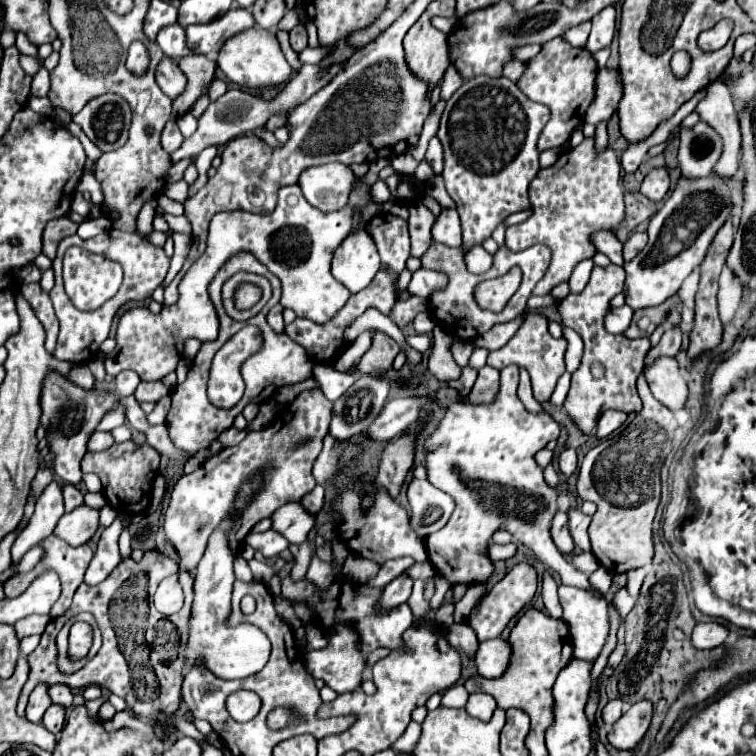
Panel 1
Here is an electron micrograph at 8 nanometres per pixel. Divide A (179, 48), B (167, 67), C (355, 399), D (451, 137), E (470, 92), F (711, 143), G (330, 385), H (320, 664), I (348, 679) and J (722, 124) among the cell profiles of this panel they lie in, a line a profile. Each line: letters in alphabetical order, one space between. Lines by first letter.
A
B
C
D E
F
G
H I
J

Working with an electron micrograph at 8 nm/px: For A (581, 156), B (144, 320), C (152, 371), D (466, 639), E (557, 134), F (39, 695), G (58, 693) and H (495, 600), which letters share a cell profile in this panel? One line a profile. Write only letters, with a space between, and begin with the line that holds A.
A
B C
D
E
F
G
H

